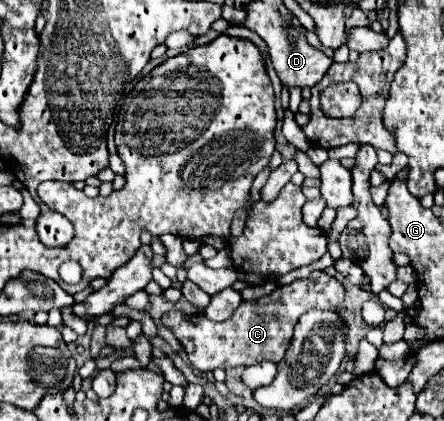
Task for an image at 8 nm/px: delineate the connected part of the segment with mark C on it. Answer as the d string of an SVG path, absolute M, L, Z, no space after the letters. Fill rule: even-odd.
M312 271L308 279L296 279L290 285L282 285L258 301L242 301L234 315L222 323L214 323L204 315L200 315L198 321L190 321L184 319L178 311L164 313L162 323L168 325L178 337L178 341L186 347L186 355L194 369L214 371L216 367L220 369L236 365L246 367L264 359L278 363L290 345L292 331L300 315L304 315L310 309L334 311L340 315L342 303L344 285L338 279L326 275L324 271Z

